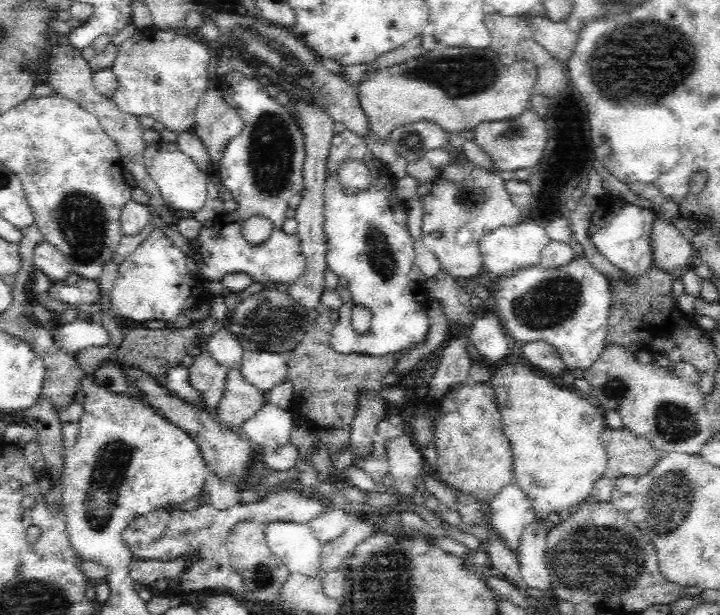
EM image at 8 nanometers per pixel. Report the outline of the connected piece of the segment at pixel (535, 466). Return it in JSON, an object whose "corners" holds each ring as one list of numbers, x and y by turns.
{"corners":[[506,362,504,366,494,370,494,376,490,378,488,384,492,384,494,388,496,402,500,406,502,430,512,446,516,484,532,504,536,518,548,522,550,514,576,512,580,504,588,504,596,480,604,478,604,472,608,468,608,454,600,440,600,436,608,428,602,410,594,408,588,400,580,398,578,394,560,388,558,384,554,384,550,376,540,374,528,362,518,362,518,364]]}

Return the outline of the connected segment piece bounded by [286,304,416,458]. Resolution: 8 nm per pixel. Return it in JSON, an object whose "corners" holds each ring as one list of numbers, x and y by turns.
{"corners":[[320,304,318,308,318,318,310,324,306,330,304,340,286,354,288,358,288,382,292,382,292,400,288,406,288,412,294,412,294,420,300,420,306,428,308,434,314,438,316,444,312,444,314,452,324,448,330,458,338,456,342,450,346,450,352,442,352,420,356,414,356,404,360,392,378,392,384,388,382,378,390,374,396,366,396,362,410,350,416,350,416,346,380,356,380,358,370,358,370,356,360,356,360,354,340,354,332,350,332,330,334,322,330,320,330,308]]}

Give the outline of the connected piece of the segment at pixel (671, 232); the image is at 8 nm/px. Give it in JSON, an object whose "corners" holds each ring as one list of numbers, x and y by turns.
{"corners":[[656,218,652,226,652,250,658,270,672,272,694,260,694,248,670,222]]}

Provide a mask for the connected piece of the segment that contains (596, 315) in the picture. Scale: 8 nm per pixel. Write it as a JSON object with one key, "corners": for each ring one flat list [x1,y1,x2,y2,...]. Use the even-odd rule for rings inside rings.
{"corners":[[580,256,560,268,520,268,512,276,500,278,492,296,496,300,494,312,510,340,548,342,558,350,570,372,574,368,586,370,600,360,608,338,612,286,608,276,598,272,588,258]]}

